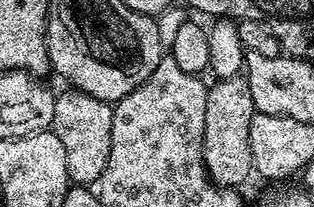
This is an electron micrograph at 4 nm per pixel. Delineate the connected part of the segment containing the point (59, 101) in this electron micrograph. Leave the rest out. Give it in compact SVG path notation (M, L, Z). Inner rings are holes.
M60 92L54 102L54 118L50 131L66 149L68 179L76 186L92 186L102 178L106 162L110 162L110 130L113 105L85 92Z

